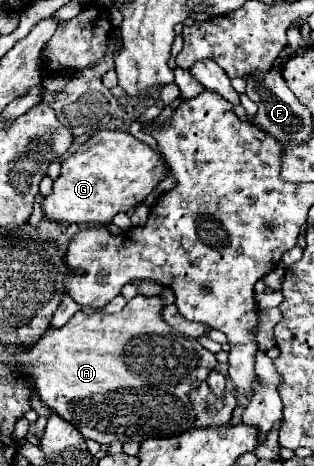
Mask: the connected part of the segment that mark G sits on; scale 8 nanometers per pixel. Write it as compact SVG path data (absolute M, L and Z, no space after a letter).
M99 131L93 137L89 137L83 145L79 145L79 149L61 163L61 175L53 181L53 193L43 197L43 213L51 221L109 225L119 211L127 213L131 207L145 201L147 195L163 179L163 173L165 163L147 143L135 139L131 133L125 131Z

